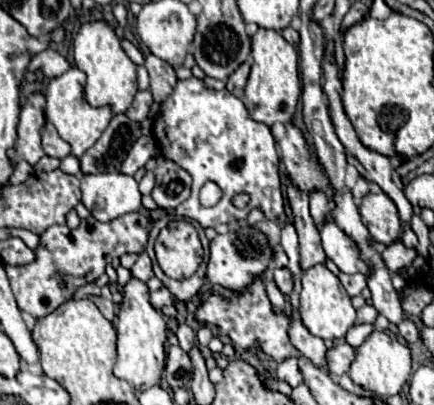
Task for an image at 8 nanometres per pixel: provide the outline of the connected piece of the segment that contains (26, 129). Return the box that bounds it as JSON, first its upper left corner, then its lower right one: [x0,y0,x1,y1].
[16,93,46,165]

